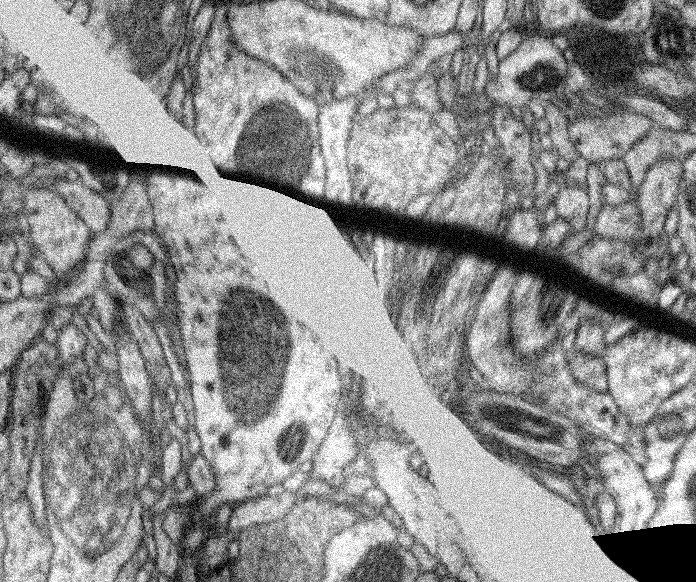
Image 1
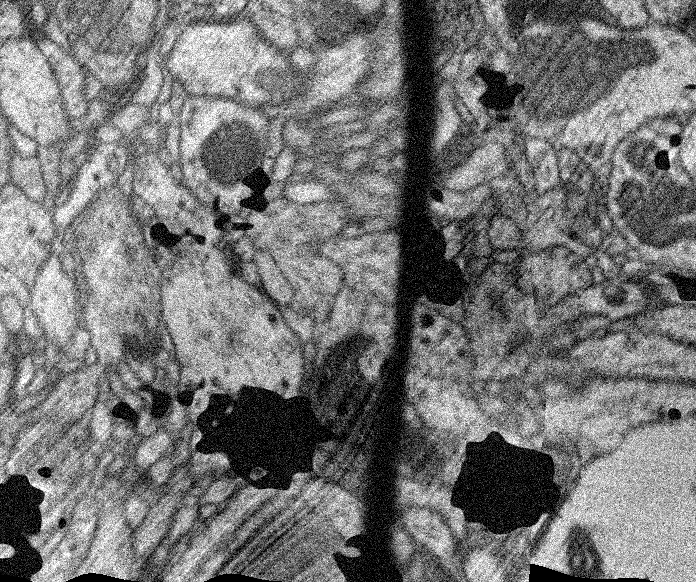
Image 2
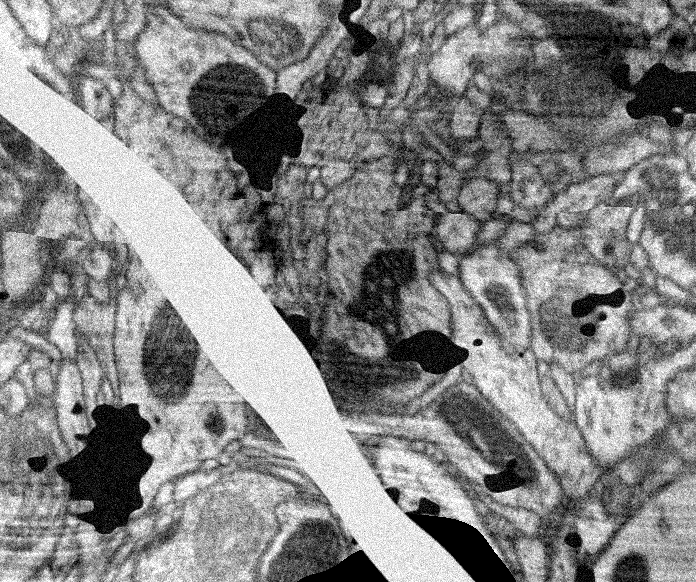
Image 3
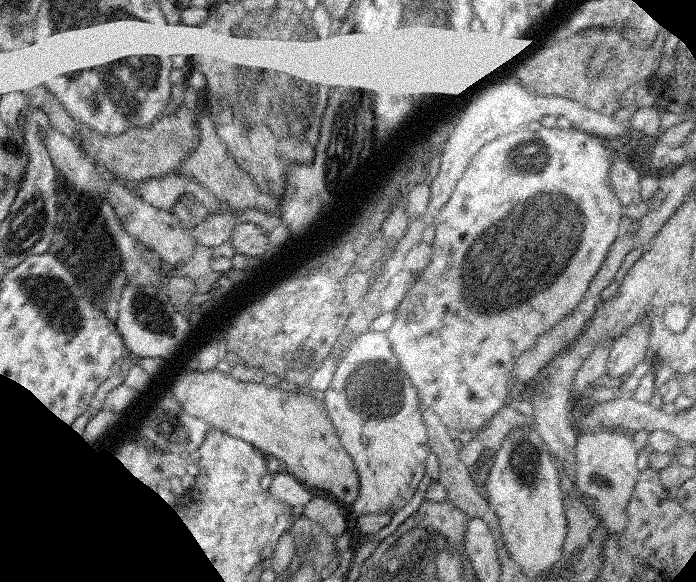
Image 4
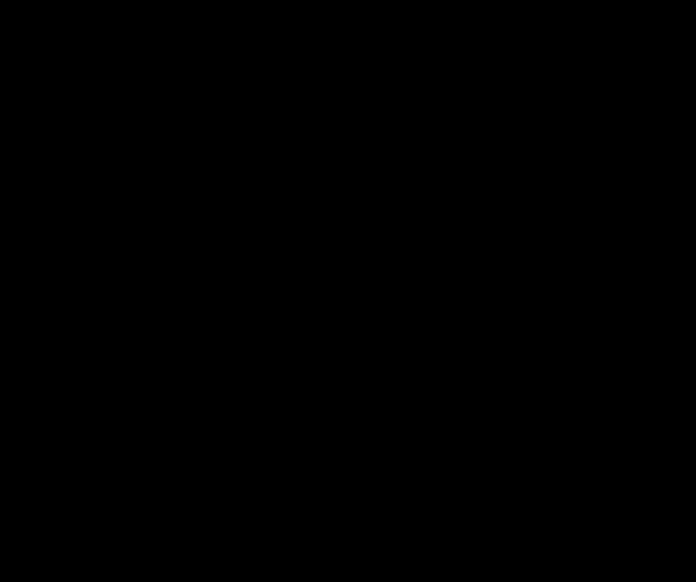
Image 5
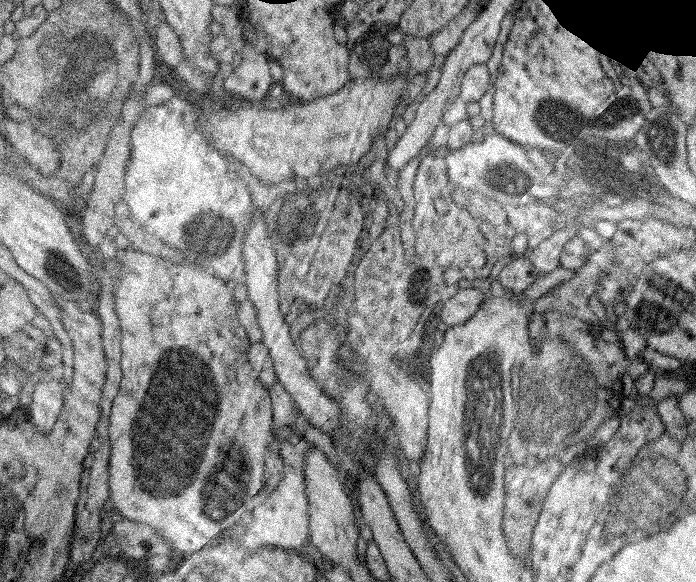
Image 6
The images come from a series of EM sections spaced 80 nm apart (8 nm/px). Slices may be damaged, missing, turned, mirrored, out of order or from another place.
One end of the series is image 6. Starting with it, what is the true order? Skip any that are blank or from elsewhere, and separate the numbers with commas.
6, 4, 1, 3, 2

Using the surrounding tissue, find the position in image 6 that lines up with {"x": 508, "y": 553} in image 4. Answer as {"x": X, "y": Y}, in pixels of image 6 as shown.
{"x": 7, "y": 163}

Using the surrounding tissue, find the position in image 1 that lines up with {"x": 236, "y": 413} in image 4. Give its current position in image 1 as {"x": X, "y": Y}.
{"x": 381, "y": 44}

